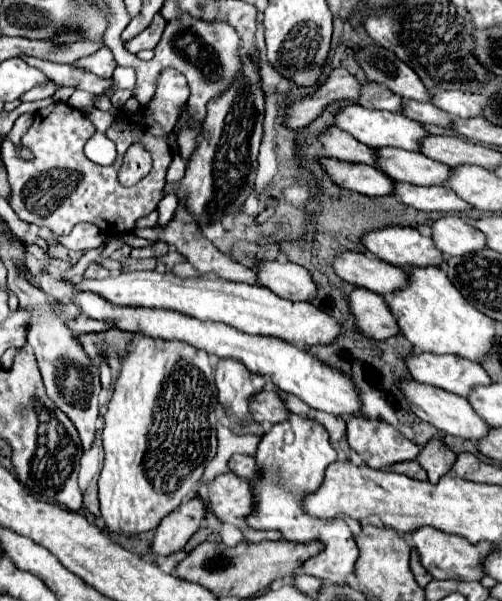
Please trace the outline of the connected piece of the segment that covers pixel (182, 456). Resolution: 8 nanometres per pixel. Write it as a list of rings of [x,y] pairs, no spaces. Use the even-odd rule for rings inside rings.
[[[141,333],[133,335],[121,359],[121,375],[115,381],[103,427],[105,463],[99,475],[99,503],[111,533],[137,535],[155,531],[159,521],[181,505],[217,453],[215,407],[217,387],[205,351],[183,341],[163,341]]]

